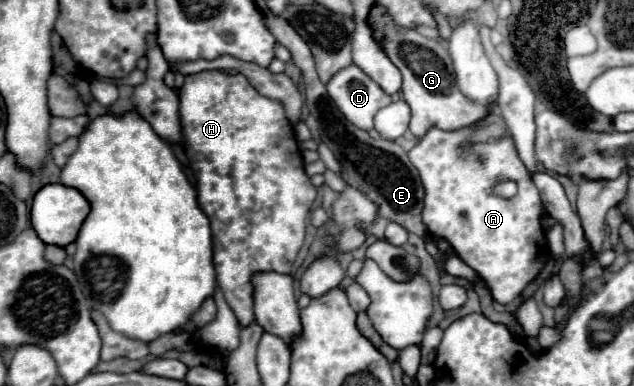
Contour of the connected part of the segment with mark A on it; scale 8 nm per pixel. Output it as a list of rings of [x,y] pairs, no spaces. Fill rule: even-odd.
[[[491,112],[491,118],[495,118],[495,126],[483,126],[483,130],[479,130],[479,126],[475,126],[475,130],[455,130],[451,134],[439,128],[429,130],[425,138],[421,138],[419,144],[409,152],[409,158],[413,166],[419,170],[425,188],[423,222],[427,224],[429,234],[447,240],[455,254],[479,272],[481,280],[487,282],[497,302],[511,304],[545,266],[549,258],[549,246],[541,226],[543,204],[539,198],[539,190],[535,190],[535,184],[531,182],[527,168],[519,160],[513,138],[507,134],[503,118],[495,112]],[[499,180],[517,182],[517,194],[513,198],[495,196],[493,184]]]

